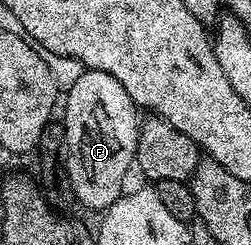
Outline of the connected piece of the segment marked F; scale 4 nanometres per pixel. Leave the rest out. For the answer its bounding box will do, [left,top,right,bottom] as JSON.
[61,69,141,213]

